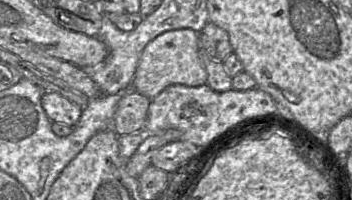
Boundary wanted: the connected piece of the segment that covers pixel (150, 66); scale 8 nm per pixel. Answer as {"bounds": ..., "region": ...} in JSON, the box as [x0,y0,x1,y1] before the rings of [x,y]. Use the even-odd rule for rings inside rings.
{"bounds":[132,29,207,99],"region":[[[178,29],[166,31],[151,40],[143,49],[132,78],[134,90],[153,99],[170,85],[197,87],[206,84],[207,73],[198,57],[198,34],[191,29]]]}

